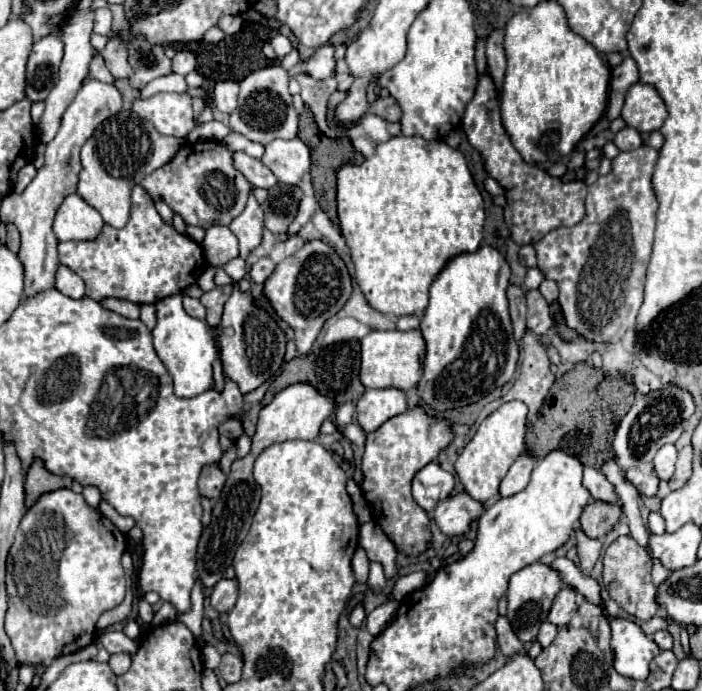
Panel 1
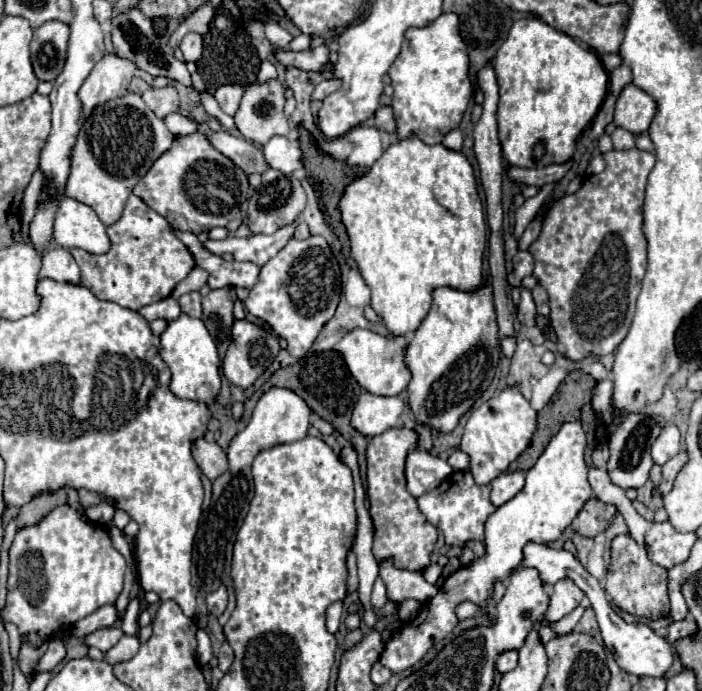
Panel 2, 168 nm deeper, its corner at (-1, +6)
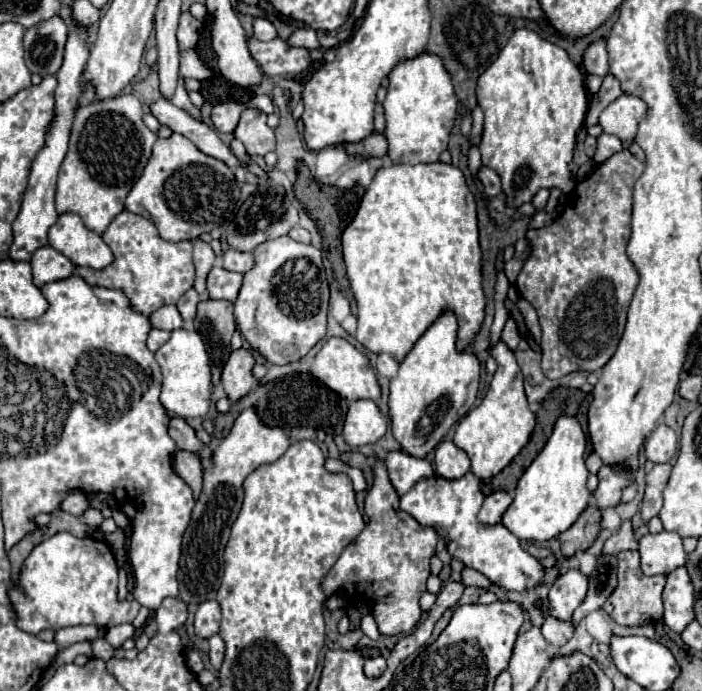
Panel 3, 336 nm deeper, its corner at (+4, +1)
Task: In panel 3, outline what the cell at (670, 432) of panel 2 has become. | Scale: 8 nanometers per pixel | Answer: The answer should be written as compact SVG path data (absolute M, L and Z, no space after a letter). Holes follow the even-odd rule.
M659 423L645 443L645 457L653 463L669 463L675 457L675 453L677 453L675 431L665 423Z

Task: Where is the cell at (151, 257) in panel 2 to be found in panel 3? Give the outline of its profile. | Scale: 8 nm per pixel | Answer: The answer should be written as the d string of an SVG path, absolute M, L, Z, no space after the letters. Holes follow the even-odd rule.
M129 211L119 213L111 225L103 233L103 241L111 247L115 261L97 271L89 267L77 267L75 275L83 277L89 285L99 285L107 289L121 289L129 301L131 307L143 315L151 315L163 305L177 303L179 297L193 287L195 279L195 267L191 261L193 243L191 241L179 241L169 243L159 237L159 231L155 229L153 221L133 215Z

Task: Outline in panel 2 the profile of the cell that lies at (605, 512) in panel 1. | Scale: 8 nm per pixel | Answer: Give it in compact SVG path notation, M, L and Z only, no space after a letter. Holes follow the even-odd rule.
M590 498L584 508L578 512L578 516L572 522L572 528L588 538L598 536L600 532L604 532L610 524L610 520L616 514L616 506L612 504L604 504L598 498Z

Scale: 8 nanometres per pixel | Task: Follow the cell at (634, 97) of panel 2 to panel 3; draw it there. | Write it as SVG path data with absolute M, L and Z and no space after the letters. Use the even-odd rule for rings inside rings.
M633 95L617 97L603 113L599 115L599 125L603 133L615 135L621 141L633 141L637 135L639 119L645 115L647 105Z

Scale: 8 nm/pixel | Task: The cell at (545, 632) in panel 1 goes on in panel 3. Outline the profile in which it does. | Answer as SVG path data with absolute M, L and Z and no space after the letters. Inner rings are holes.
M603 553L597 557L597 567L589 575L589 591L585 601L575 609L573 623L579 623L587 613L601 609L615 587L617 587L617 557Z

